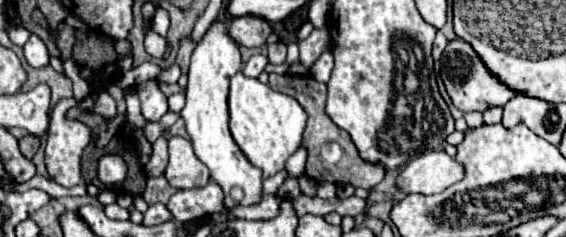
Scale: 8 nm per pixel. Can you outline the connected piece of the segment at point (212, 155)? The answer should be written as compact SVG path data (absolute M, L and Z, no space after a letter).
M216 19L192 51L186 87L186 107L180 113L186 121L186 129L192 139L196 157L210 169L210 177L226 193L226 207L252 205L258 203L262 197L262 171L244 157L228 129L228 81L234 73L240 71L240 67L240 49L234 39L230 39L230 25L228 21Z

